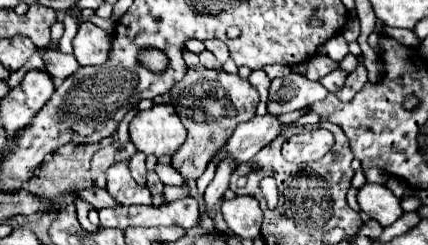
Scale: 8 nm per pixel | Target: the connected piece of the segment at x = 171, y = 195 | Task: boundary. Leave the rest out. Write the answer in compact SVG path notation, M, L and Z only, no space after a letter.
M184 182L182 186L169 186L164 188L164 196L168 202L175 201L177 199L183 199L190 195L190 190L187 182Z

